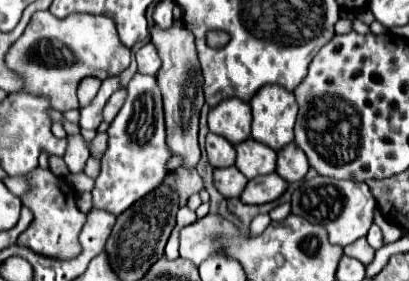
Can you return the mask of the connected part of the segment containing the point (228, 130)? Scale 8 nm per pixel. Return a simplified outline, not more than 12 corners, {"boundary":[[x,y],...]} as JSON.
{"boundary":[[237,97],[209,111],[209,131],[237,145],[251,135],[251,109]]}

